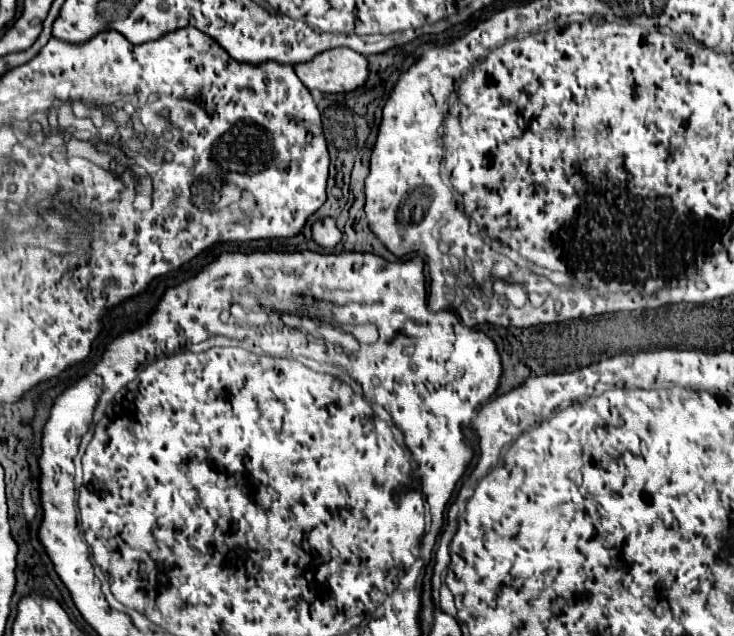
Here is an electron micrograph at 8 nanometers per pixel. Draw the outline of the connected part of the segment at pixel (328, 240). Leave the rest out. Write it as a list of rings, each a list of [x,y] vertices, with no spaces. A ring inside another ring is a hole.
[[[323,218],[323,220],[317,220],[313,226],[311,226],[311,232],[313,232],[313,240],[323,246],[323,248],[333,248],[339,240],[341,240],[341,232],[335,224],[333,218]]]

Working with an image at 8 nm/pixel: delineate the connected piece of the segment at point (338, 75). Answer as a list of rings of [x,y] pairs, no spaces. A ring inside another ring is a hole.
[[[335,48],[317,54],[305,64],[297,64],[295,74],[309,90],[327,94],[351,92],[367,82],[369,62],[355,50]]]

